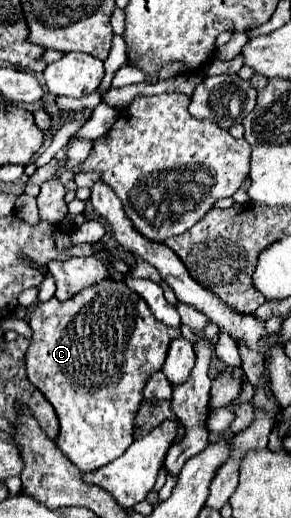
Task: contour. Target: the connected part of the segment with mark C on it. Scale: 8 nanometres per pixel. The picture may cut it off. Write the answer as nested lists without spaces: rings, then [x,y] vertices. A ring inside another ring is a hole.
[[[102,280],[64,302],[56,298],[42,302],[32,310],[28,324],[34,330],[26,352],[28,380],[56,408],[60,420],[56,444],[64,456],[80,472],[96,470],[122,456],[134,442],[134,424],[138,408],[144,402],[144,386],[154,372],[162,370],[168,346],[182,336],[180,330],[158,322],[144,298],[134,294],[122,280]]]

